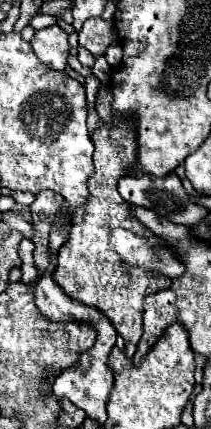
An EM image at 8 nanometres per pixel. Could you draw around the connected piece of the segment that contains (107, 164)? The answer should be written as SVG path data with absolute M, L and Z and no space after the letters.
M113 120L111 128L105 124L99 124L95 134L91 136L95 144L93 164L95 172L89 178L89 198L83 208L79 208L73 214L73 228L69 242L59 250L57 254L57 270L53 272L53 280L63 288L63 292L87 306L95 307L103 312L115 326L115 330L125 340L125 354L133 358L137 350L137 342L143 334L143 300L145 296L167 290L171 286L171 280L163 274L151 274L145 270L129 270L119 258L119 254L113 250L111 244L111 230L113 228L127 228L133 230L139 236L149 238L153 244L157 244L155 235L145 226L141 226L133 216L129 216L129 204L119 196L117 182L121 176L127 174L127 168L131 168L137 152L133 124L131 122L117 122Z

